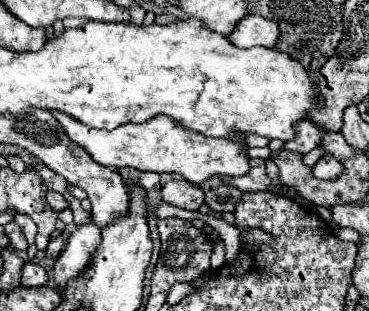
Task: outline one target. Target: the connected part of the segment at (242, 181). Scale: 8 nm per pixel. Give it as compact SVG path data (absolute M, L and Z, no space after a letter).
M251 158L249 164L251 164L249 174L235 176L235 178L223 176L223 180L227 184L231 184L231 186L237 186L241 192L265 192L265 190L269 192L271 186L273 186L273 182L271 182L271 178L265 172L265 160Z

